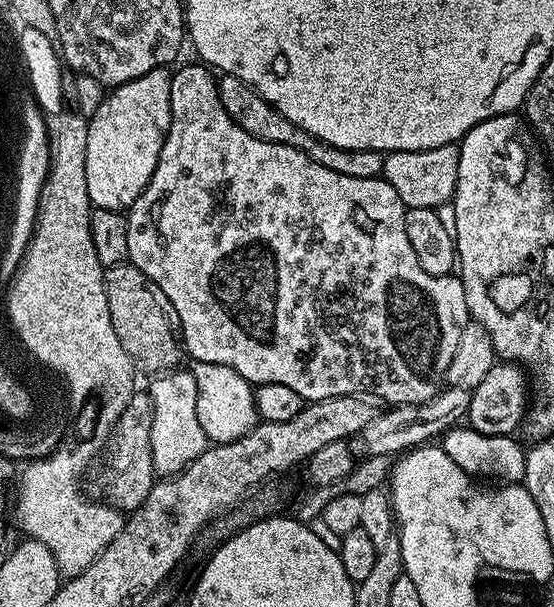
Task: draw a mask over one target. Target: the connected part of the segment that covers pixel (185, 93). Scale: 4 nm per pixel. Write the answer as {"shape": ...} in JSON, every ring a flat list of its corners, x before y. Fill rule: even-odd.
{"shape":[[194,62,189,64,188,67,181,68,179,72,176,70,171,76,171,120,165,137,165,145,161,145,161,157,157,161,157,169,153,173,149,185,143,190,141,197,137,197,137,201,125,215,127,220,128,260,137,269,141,269,141,273,145,273,145,277,153,280,161,289,161,293,165,293,165,297,169,297,170,308,177,320,177,327,181,332,181,343,186,354,188,351,191,354,190,358,197,362,211,362,213,365,231,366,252,385,260,383,285,385,288,389,293,389,293,393,297,393,304,401,314,401,325,397,341,397,342,395,362,396,364,393,376,400,384,399,387,405,418,404,430,401,440,393,444,386,449,361,453,361,453,357,457,353,457,341,461,341,461,329,469,322,462,279,454,274,434,275,433,273,425,273,425,269,421,269,421,261,417,261,417,253,413,253,413,245,409,245,409,237,405,237,405,213,407,208,404,207,401,197,397,197,397,189,393,189,393,185,389,185,386,179,382,177,378,179,345,177,345,173,333,173,333,169,325,169,325,165,317,165,317,161,305,157,305,153,301,153,289,145,277,145,269,141,261,141,257,137,245,133,245,129,241,129,241,125,237,125,235,119,229,117,229,113,225,113,225,105,221,105,216,76,202,62]]}

